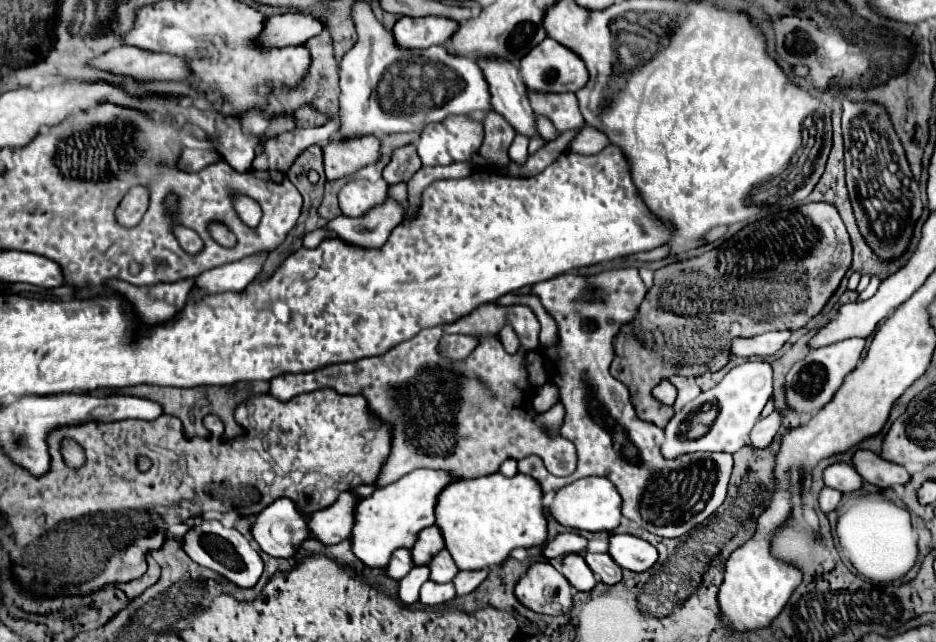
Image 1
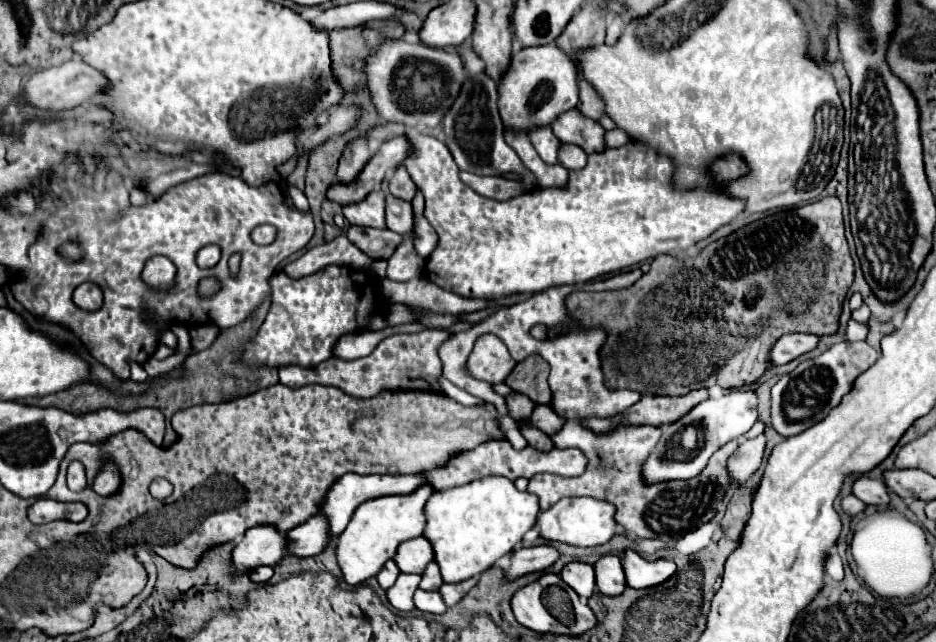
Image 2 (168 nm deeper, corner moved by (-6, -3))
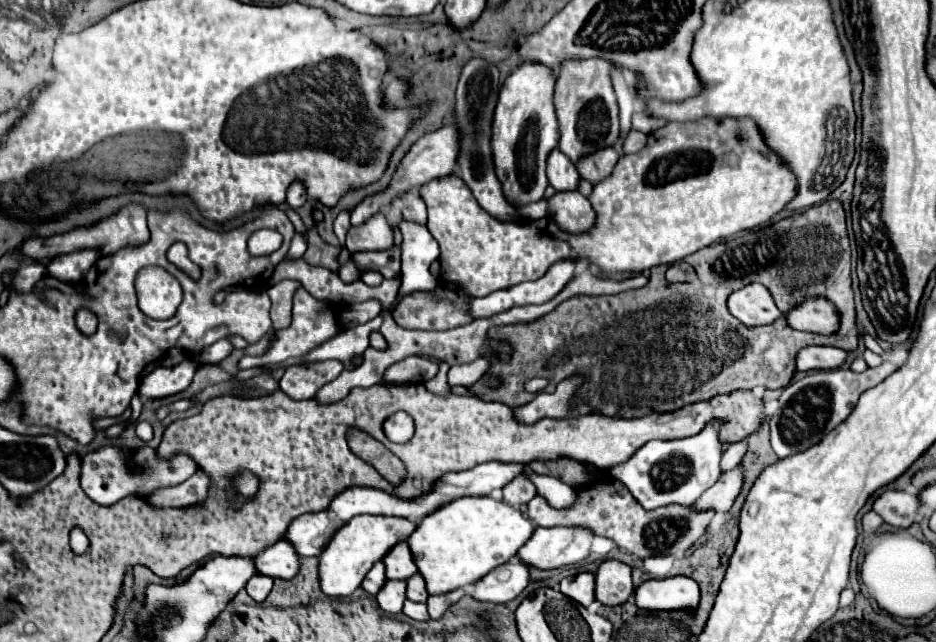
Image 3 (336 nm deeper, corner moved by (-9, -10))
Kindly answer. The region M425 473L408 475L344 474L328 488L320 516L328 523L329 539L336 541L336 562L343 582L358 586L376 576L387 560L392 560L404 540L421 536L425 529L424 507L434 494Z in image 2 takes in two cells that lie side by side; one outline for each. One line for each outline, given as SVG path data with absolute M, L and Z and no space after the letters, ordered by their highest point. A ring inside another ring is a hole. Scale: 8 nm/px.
M349 472L328 488L318 514L324 516L328 523L329 539L336 540L345 531L345 527L353 517L353 512L356 512L361 504L379 497L413 494L422 486L432 487L432 482L428 480L425 473L421 472L408 475L358 475L358 473Z
M422 486L413 494L379 497L357 507L345 531L335 540L336 562L341 568L343 582L357 587L376 576L385 562L396 555L401 542L421 536L426 524L425 503L434 491L432 487Z

